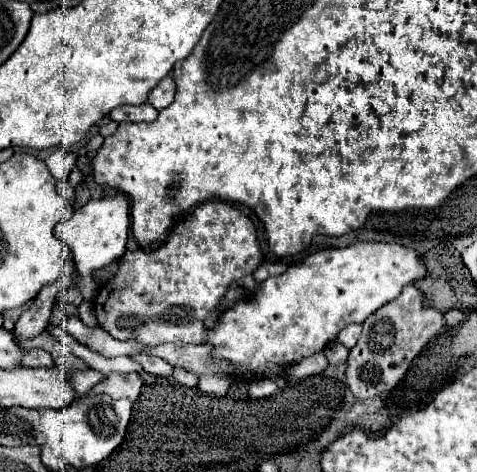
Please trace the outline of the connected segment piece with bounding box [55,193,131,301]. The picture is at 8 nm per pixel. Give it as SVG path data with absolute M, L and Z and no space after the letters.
M123 193L93 199L87 205L83 205L81 209L77 209L67 221L59 223L55 233L67 243L67 249L75 259L75 269L77 269L77 275L81 277L79 287L81 287L83 297L87 301L91 301L95 297L95 291L97 291L97 283L93 281L91 273L101 269L101 267L107 267L111 261L119 259L125 253L129 225L131 225L129 201L125 199Z

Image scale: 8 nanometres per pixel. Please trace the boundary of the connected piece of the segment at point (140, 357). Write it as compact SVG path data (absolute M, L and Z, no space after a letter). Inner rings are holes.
M139 351L139 353L133 353L133 355L129 355L129 357L131 357L133 361L137 361L137 363L141 363L141 367L143 367L145 373L159 375L159 377L169 377L169 375L171 375L171 369L173 369L173 367L171 367L167 361L155 357L155 355L145 355L143 351Z

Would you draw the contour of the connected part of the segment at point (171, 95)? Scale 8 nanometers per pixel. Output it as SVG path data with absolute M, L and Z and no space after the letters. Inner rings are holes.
M165 77L165 79L161 79L161 83L151 91L151 95L149 95L149 103L155 107L155 109L165 109L165 107L169 107L171 103L173 103L173 99L175 99L175 81L173 81L173 77Z

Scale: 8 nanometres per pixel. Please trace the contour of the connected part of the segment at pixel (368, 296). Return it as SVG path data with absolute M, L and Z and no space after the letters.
M357 241L343 249L323 249L319 253L309 255L299 265L291 265L283 275L269 277L261 283L253 301L237 303L227 309L217 327L209 331L209 343L215 345L215 357L229 359L231 363L239 363L247 369L249 379L265 377L267 367L291 365L303 357L321 351L337 339L337 333L351 325L363 323L371 313L381 309L385 303L399 297L405 285L411 285L423 277L427 277L427 265L415 249L397 245L397 243L379 243L379 241Z

